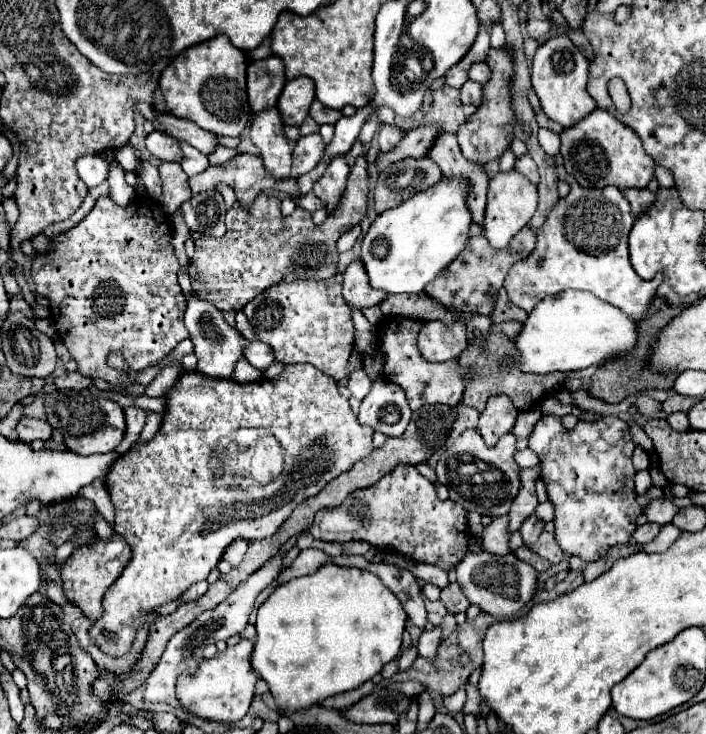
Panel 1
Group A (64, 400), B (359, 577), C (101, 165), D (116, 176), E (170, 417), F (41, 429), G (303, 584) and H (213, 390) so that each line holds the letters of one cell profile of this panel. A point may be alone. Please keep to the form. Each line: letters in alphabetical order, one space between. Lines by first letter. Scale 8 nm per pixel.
A
B G
C
D
E H
F

